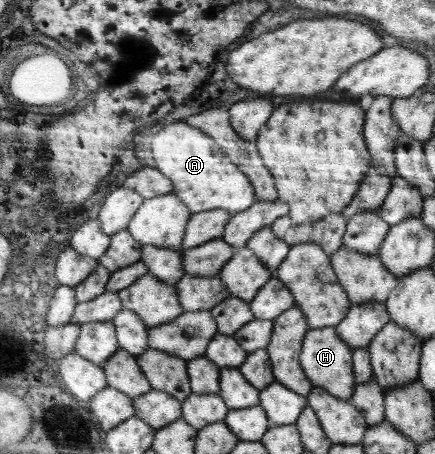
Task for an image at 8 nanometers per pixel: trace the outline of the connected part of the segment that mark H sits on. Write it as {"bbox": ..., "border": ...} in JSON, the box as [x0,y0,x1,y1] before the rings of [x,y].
{"bbox":[300,327,356,400],"border":[[[336,327],[312,328],[302,343],[300,351],[300,366],[305,370],[306,378],[317,387],[324,388],[326,392],[338,396],[340,400],[352,399],[356,390],[354,372],[352,372],[353,350],[340,336],[336,334]]]}

